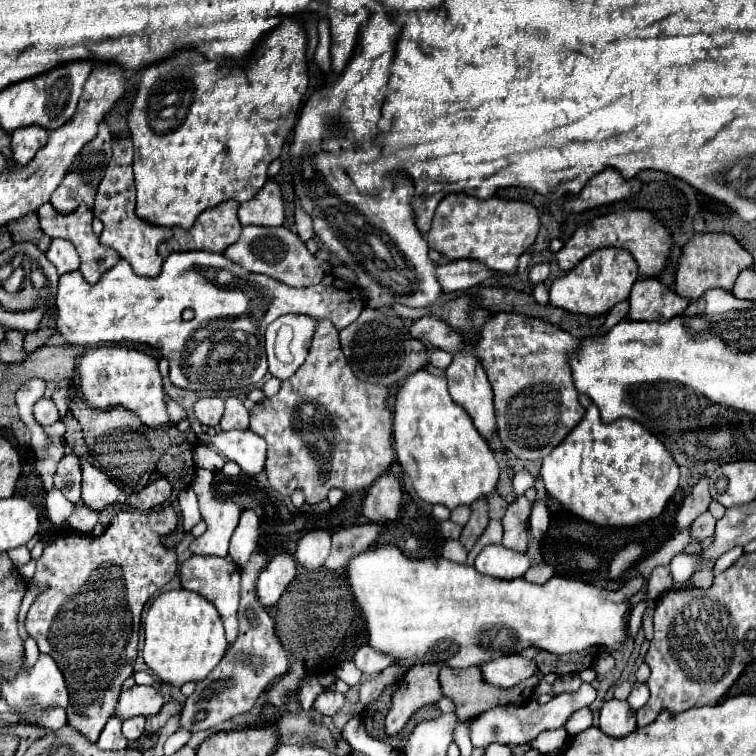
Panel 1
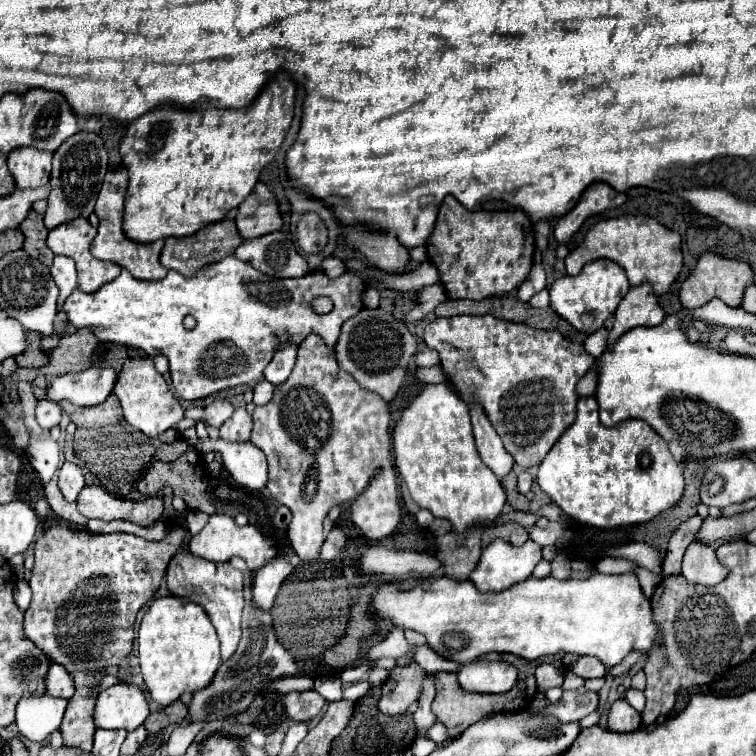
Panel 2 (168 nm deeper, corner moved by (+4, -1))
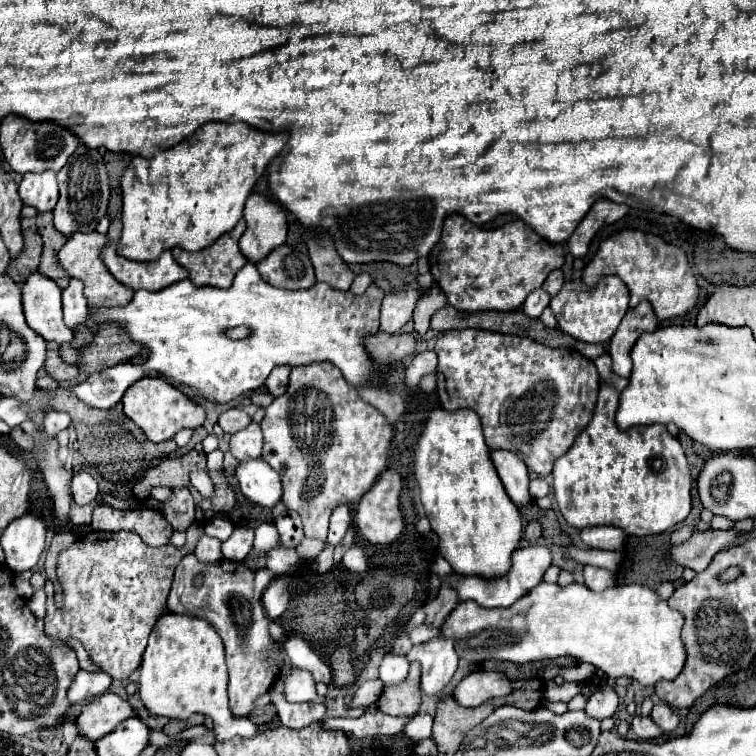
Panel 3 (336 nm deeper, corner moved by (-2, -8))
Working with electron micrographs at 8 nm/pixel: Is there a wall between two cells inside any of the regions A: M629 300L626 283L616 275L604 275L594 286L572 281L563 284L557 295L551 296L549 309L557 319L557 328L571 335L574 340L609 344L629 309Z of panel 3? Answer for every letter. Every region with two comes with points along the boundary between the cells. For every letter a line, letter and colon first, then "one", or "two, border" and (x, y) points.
A: one

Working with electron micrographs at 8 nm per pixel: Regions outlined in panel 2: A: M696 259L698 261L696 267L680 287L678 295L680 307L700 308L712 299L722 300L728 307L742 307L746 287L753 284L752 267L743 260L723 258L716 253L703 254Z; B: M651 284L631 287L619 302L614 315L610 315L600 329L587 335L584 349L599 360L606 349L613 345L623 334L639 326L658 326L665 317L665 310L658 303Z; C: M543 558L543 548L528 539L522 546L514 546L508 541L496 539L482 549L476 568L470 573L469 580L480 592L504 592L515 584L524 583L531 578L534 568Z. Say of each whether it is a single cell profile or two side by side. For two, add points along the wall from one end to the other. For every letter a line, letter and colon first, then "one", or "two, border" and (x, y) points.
A: one
B: two, border (613, 315), (606, 344), (608, 347)
C: one

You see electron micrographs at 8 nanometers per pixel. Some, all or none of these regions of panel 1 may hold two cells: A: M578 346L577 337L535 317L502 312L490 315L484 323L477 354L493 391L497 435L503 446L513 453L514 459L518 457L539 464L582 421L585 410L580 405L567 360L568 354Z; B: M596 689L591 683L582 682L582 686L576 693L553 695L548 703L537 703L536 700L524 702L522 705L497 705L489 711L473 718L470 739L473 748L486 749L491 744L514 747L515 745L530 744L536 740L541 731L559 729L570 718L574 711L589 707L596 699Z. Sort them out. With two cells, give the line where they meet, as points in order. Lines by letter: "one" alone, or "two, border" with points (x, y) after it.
A: one
B: one

